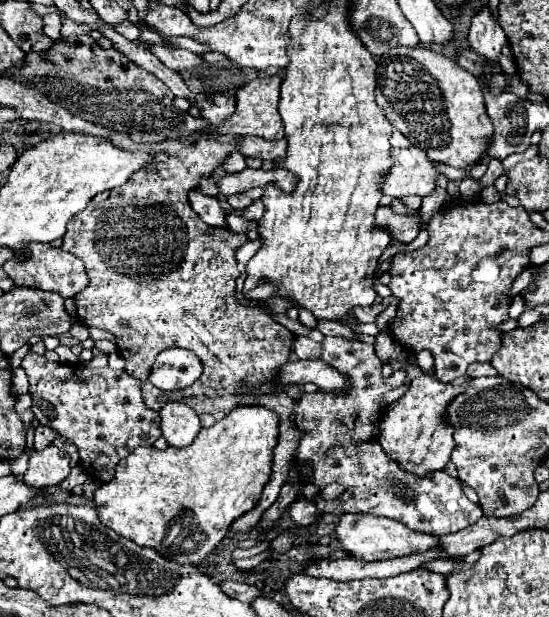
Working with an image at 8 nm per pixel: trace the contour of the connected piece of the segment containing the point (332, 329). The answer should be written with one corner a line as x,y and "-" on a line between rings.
321,321
317,325
317,329
323,333
323,335
331,335
331,337
351,337
353,341
359,341
359,335
347,327
347,325
341,325
341,323
335,323
335,321

